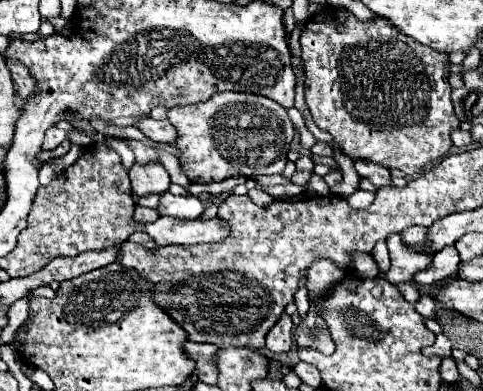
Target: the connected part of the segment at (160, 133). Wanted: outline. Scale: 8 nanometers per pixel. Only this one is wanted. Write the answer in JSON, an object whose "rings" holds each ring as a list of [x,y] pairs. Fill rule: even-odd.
{"rings":[[[144,118],[144,120],[134,122],[134,126],[154,142],[174,142],[176,130],[174,130],[174,126],[170,126],[168,120],[158,122],[154,118]]]}

